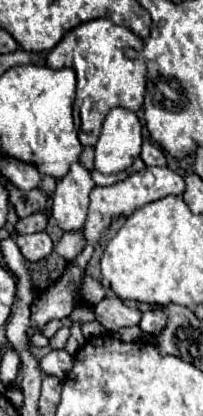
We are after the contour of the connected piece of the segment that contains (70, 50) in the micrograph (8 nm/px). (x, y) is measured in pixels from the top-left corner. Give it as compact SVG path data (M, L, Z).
M97 18L79 24L69 30L63 40L47 54L49 68L75 68L77 74L77 96L75 108L79 114L79 140L83 146L95 146L101 124L111 108L127 108L137 112L143 106L145 86L147 86L147 68L143 60L131 60L123 52L125 40L137 40L131 30L115 26L109 18Z

